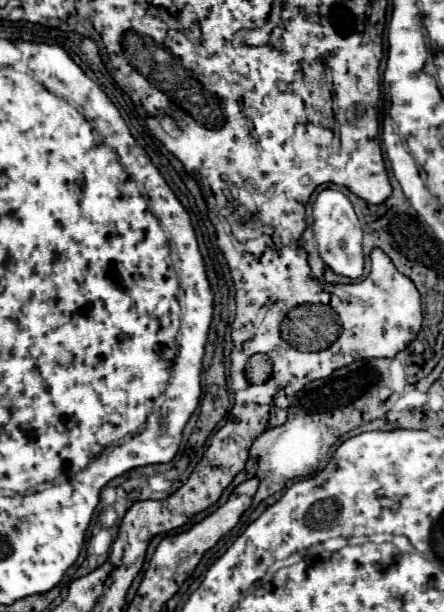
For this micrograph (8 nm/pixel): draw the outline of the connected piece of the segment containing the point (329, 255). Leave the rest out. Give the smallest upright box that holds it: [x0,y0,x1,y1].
[314,189,364,279]

